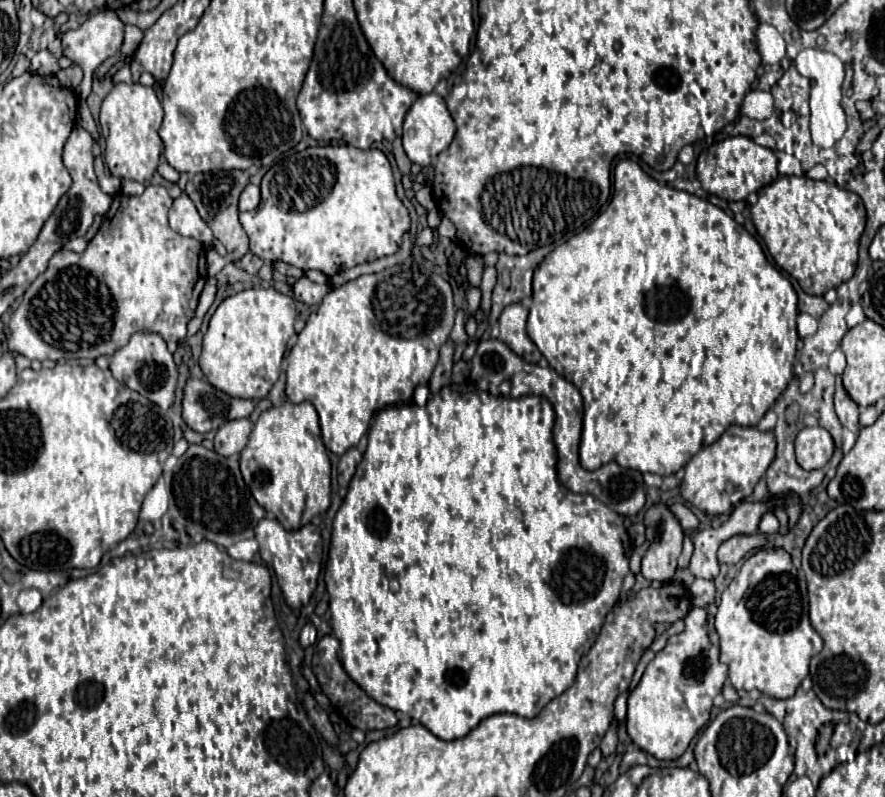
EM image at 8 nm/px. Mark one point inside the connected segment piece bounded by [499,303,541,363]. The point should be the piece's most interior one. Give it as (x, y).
(512, 321)

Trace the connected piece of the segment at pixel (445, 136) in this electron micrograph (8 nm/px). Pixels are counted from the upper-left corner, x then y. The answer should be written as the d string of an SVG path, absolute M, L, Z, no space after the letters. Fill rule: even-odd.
M429 93L429 95L419 95L417 101L411 105L411 109L405 115L403 121L403 149L407 153L407 157L411 159L411 163L417 165L431 165L431 161L449 147L449 143L453 141L455 135L455 123L451 113L447 111L445 99L437 93Z

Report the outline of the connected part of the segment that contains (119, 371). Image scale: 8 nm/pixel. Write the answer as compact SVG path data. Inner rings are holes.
M137 331L129 339L129 343L117 353L111 355L109 369L117 381L123 381L129 389L141 393L155 405L159 405L163 411L167 411L173 403L173 393L177 385L177 367L173 363L173 355L169 353L165 341L157 333L147 333L147 331Z

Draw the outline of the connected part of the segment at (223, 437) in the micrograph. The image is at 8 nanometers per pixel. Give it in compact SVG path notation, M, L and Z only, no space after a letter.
M233 419L233 421L223 423L217 429L217 435L213 439L215 451L223 457L241 453L241 449L247 445L251 429L253 429L253 425L249 419Z

